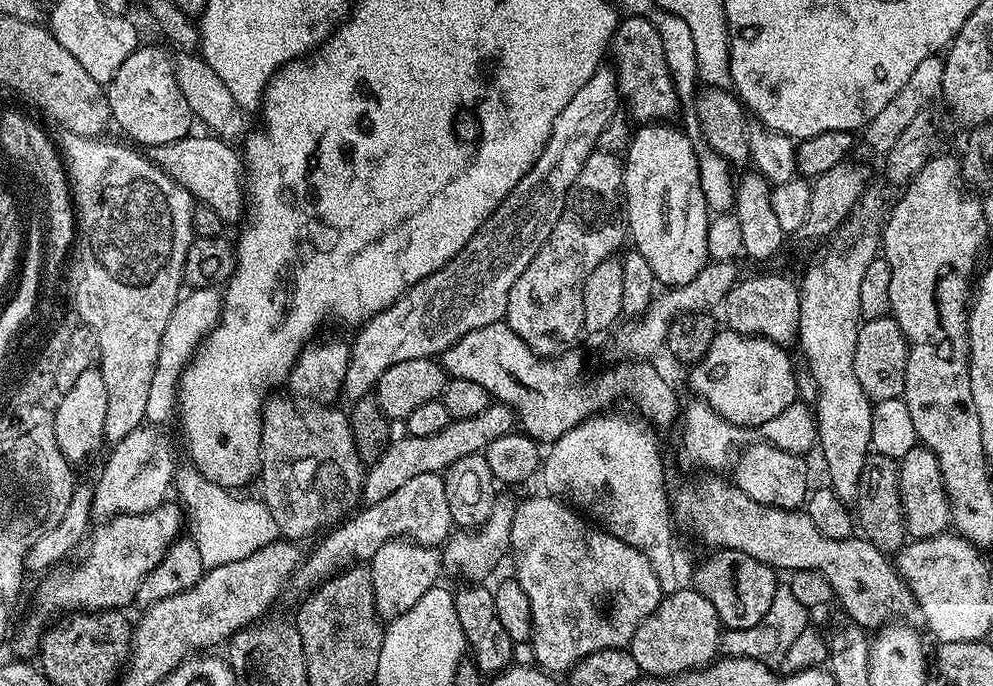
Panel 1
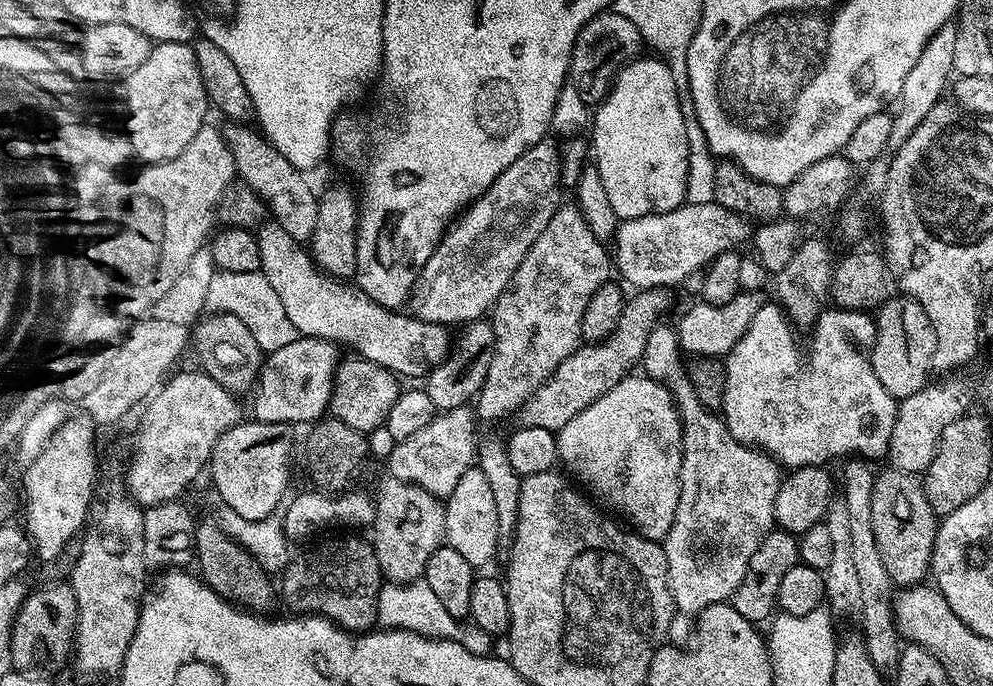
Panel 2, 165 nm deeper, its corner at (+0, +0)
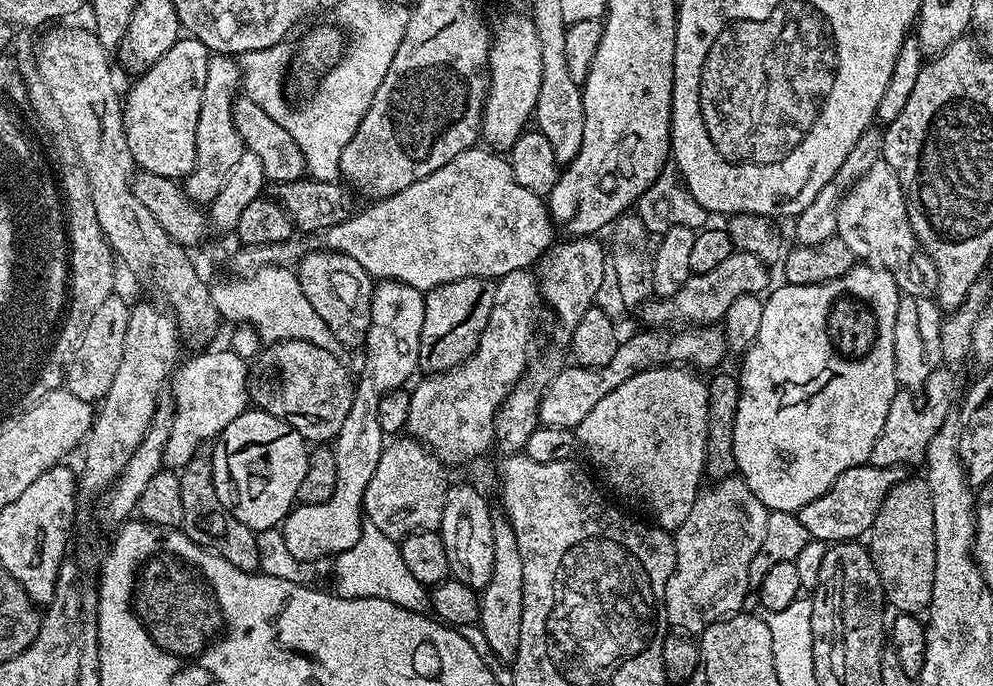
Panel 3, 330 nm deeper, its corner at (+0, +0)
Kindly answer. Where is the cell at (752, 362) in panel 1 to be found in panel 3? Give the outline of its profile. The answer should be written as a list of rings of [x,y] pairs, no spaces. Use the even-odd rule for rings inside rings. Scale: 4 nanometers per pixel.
[[[857,263],[842,278],[834,278],[821,284],[781,283],[781,288],[773,287],[767,293],[762,310],[762,323],[758,329],[758,338],[743,353],[738,371],[740,397],[738,398],[738,414],[734,416],[734,458],[736,472],[741,480],[750,486],[754,498],[762,502],[769,512],[799,513],[806,502],[814,502],[830,486],[834,486],[836,477],[841,476],[859,464],[871,461],[874,442],[878,442],[878,434],[882,434],[882,426],[886,426],[886,414],[890,410],[890,402],[896,396],[896,363],[894,362],[894,322],[898,318],[898,302],[902,295],[900,287],[885,268],[873,268],[871,264]]]

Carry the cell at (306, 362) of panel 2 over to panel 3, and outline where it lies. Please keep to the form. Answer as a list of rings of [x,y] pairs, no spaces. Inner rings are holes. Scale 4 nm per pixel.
[[[200,352],[176,370],[170,384],[170,399],[175,404],[174,426],[166,438],[163,467],[179,470],[201,451],[204,443],[215,441],[241,414],[249,411],[248,370],[245,357],[237,352]]]

